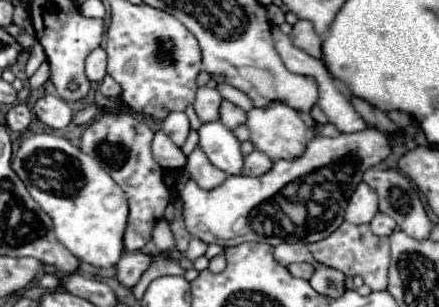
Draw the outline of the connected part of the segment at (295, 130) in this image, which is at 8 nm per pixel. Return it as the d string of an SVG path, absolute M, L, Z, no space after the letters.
M272 102L266 108L252 108L248 112L246 126L250 130L250 142L270 160L294 160L304 154L308 142L308 128L298 116L298 112L294 108L288 108L284 102Z

